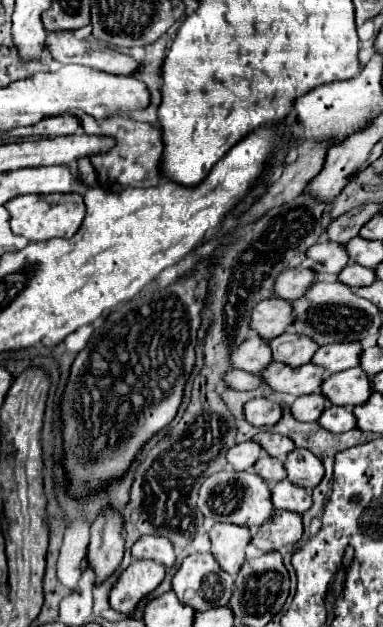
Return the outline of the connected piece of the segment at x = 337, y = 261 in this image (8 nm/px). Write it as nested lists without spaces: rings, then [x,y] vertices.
[[[322,240],[322,242],[314,244],[314,246],[308,250],[308,258],[314,262],[312,268],[314,268],[318,274],[322,274],[322,272],[338,274],[338,272],[350,262],[350,256],[346,254],[344,244],[330,242],[330,240]]]

